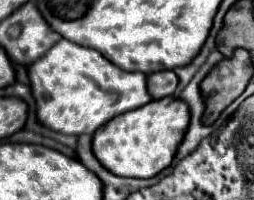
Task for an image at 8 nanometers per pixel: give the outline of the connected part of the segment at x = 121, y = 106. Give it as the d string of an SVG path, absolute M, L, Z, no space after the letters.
M60 40L58 44L54 44L54 48L50 48L50 52L46 52L46 56L38 58L30 68L30 82L32 82L32 92L36 98L36 106L38 106L38 120L56 132L62 134L94 134L100 126L104 126L106 122L110 122L114 116L140 108L142 104L148 104L150 92L148 92L148 76L142 72L126 72L122 68L118 68L116 64L112 64L110 60L106 60L98 50L90 50L90 48L82 48L70 40Z

